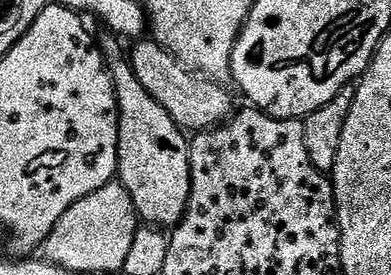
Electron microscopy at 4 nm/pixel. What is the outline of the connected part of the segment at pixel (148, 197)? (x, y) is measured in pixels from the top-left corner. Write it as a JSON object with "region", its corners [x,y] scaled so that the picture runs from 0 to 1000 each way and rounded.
{"region":[[[281,120],[256,124],[248,142],[253,189],[263,196],[263,218],[289,295],[289,324],[299,338],[299,396],[304,400],[304,615],[302,662],[330,702],[335,738],[345,753],[345,778],[368,815],[409,833],[445,833],[473,789],[483,745],[483,702],[488,698],[488,524],[465,462],[458,462],[381,353],[381,335],[350,295],[350,265],[340,265],[340,236],[332,211],[320,207],[320,171],[304,131]]]}

